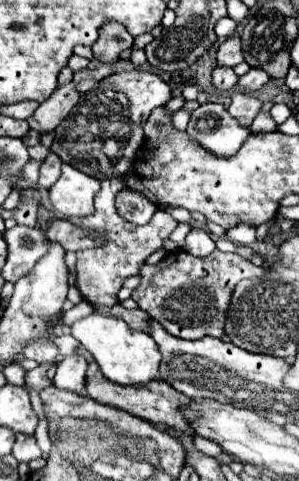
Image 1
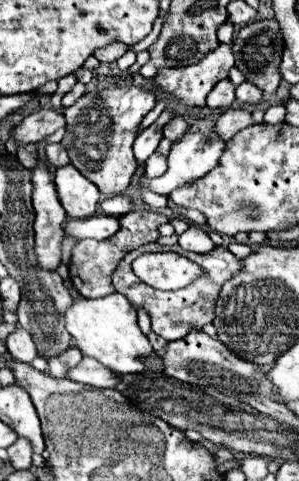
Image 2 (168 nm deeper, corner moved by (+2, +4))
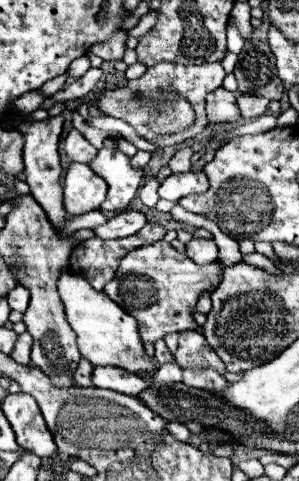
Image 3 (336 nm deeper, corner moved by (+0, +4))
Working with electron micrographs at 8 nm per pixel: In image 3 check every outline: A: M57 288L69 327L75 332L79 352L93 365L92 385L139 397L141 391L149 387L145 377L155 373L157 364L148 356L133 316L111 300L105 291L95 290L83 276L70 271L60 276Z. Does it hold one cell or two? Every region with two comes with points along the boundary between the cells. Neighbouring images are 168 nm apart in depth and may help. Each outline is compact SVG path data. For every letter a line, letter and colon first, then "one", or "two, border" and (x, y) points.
A: two, border (93, 367), (95, 365), (116, 365), (131, 373), (139, 373), (145, 376)

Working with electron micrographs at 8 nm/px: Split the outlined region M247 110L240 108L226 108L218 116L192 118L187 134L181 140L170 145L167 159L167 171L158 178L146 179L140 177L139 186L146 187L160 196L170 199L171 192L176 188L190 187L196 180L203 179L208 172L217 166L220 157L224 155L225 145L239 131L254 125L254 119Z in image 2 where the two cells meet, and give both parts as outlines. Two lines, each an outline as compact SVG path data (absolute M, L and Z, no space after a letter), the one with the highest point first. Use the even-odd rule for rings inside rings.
M226 108L218 116L215 116L215 126L212 131L222 142L227 143L239 131L254 125L254 119L247 110L240 108Z
M192 118L187 134L181 140L170 145L171 149L167 159L167 171L158 178L146 179L140 177L139 186L146 187L160 196L170 199L171 192L176 188L190 187L196 180L203 179L208 172L217 166L220 157L224 155L226 143L216 137L212 128L215 126L215 118Z

